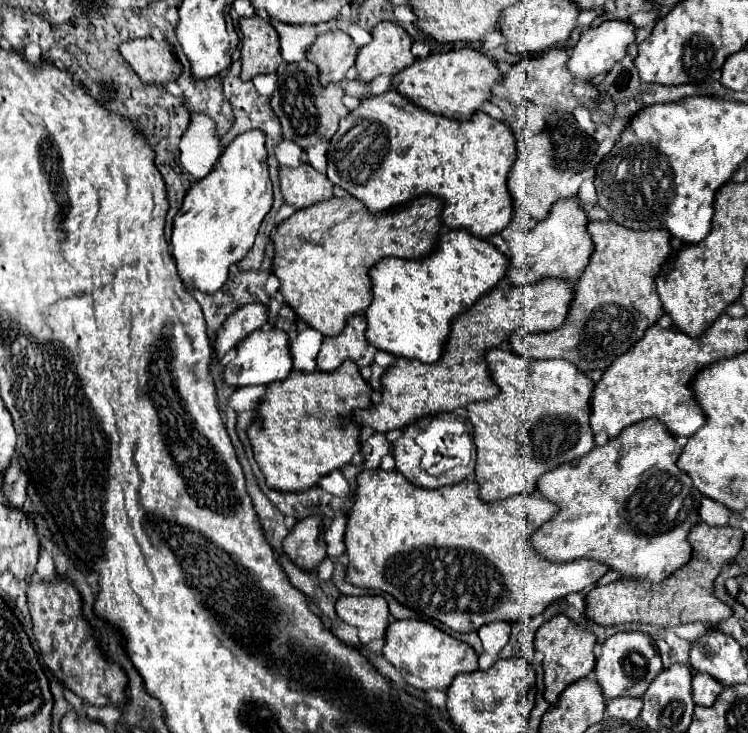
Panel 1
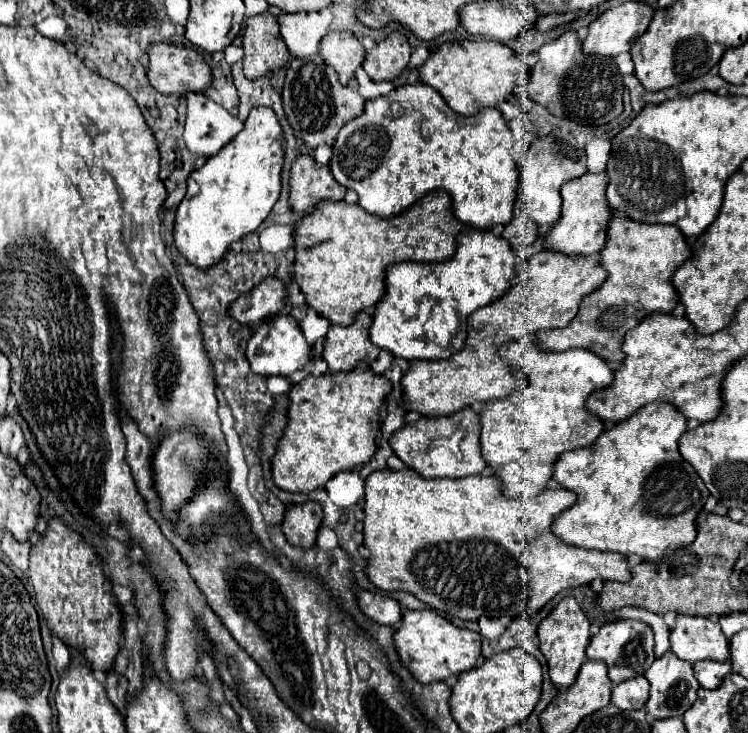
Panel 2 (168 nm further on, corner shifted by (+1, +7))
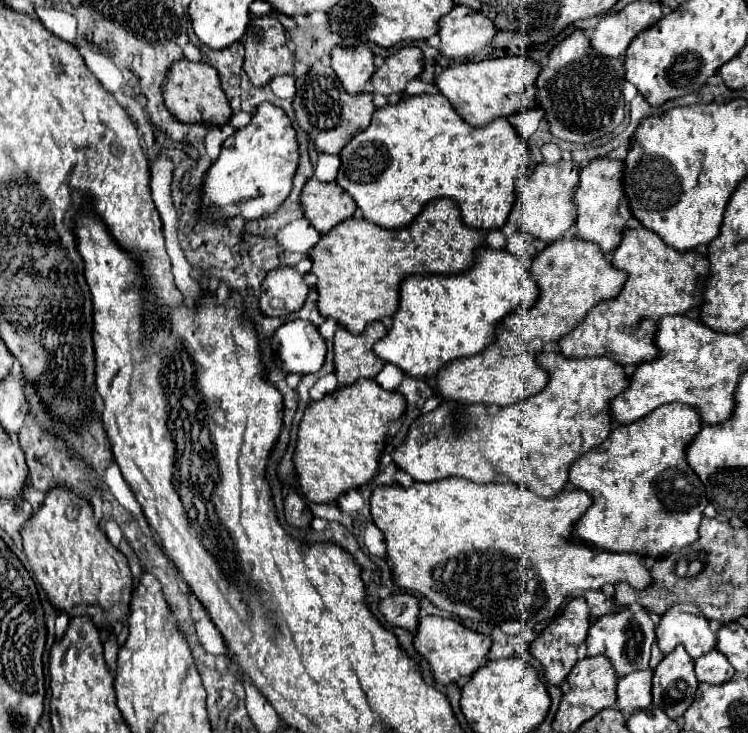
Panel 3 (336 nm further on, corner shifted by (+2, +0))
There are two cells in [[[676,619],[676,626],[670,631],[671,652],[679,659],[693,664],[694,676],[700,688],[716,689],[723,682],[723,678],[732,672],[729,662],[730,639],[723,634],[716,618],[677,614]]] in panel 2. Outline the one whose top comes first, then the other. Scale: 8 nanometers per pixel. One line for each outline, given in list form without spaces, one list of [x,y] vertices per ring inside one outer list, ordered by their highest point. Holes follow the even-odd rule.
[[[677,614],[676,619],[676,626],[670,631],[670,650],[676,657],[691,664],[708,660],[716,662],[728,662],[730,660],[730,639],[723,634],[716,618]]]
[[[699,661],[693,664],[694,676],[700,688],[716,689],[723,682],[723,678],[732,672],[731,663],[716,661]]]

